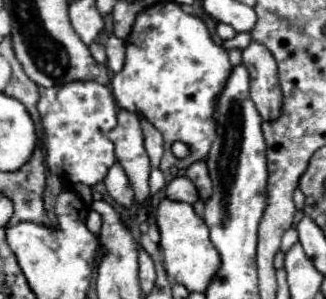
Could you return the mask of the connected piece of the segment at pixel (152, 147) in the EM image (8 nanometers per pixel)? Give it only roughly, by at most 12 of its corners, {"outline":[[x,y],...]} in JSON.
{"outline":[[144,116],[142,124],[144,148],[150,164],[158,166],[162,158],[162,134]]}

